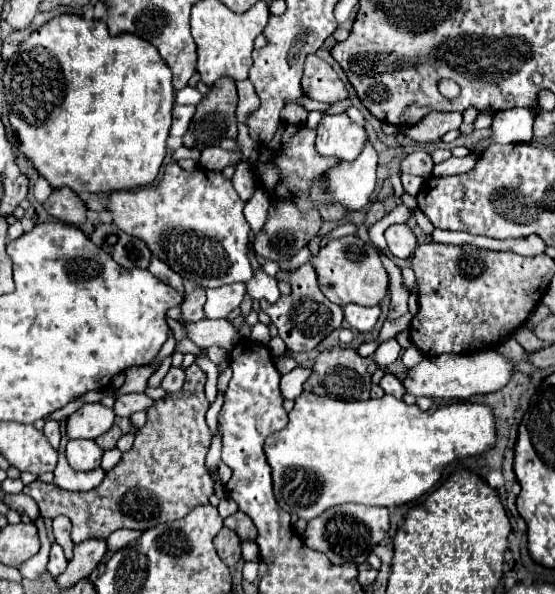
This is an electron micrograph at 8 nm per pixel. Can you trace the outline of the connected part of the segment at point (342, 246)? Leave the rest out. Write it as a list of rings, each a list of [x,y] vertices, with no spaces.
[[[358,235],[328,241],[326,247],[320,249],[318,257],[312,259],[312,265],[318,273],[320,291],[336,305],[356,303],[362,307],[372,307],[380,305],[388,293],[388,273],[380,261],[378,251],[366,245]]]

